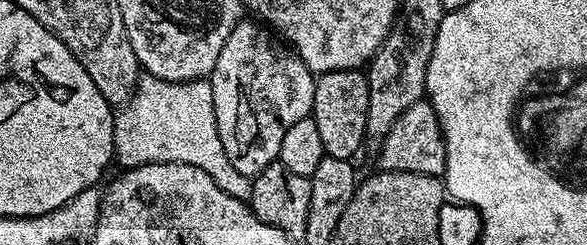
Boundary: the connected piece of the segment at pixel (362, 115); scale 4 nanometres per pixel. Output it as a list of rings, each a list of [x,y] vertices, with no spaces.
[[[363,70],[325,71],[316,80],[312,114],[310,118],[318,125],[325,155],[351,160],[352,154],[366,143],[368,130],[368,76]]]

